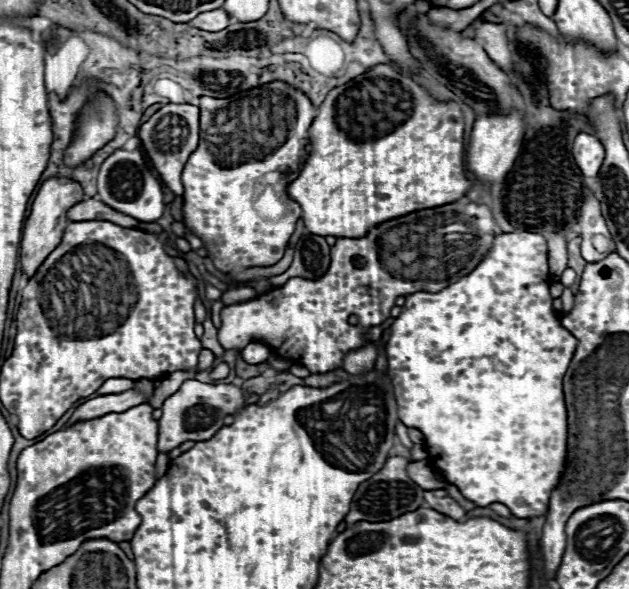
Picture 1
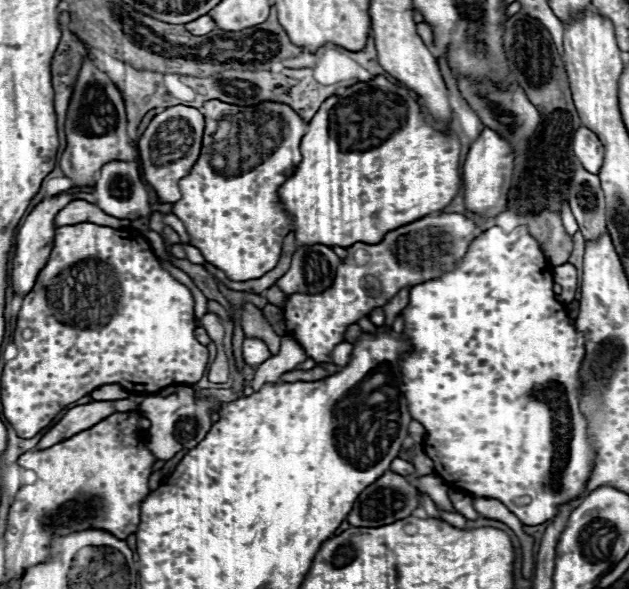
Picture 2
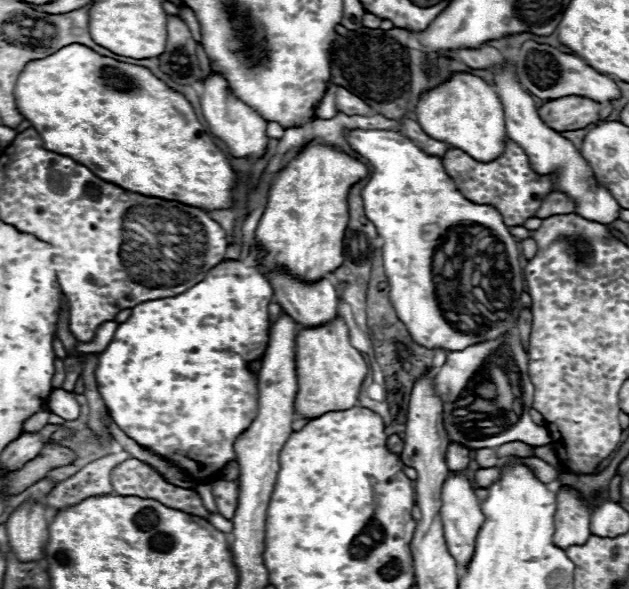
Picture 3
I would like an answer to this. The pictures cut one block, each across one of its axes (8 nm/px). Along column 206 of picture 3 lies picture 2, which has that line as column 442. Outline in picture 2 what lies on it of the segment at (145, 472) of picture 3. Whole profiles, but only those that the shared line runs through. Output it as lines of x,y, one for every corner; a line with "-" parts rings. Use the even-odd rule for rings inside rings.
440,510
440,514
442,514
442,520
446,520
448,524
452,524
452,526
456,526
456,528
466,528
466,518
462,516
462,514
458,514
458,512
444,512
444,510

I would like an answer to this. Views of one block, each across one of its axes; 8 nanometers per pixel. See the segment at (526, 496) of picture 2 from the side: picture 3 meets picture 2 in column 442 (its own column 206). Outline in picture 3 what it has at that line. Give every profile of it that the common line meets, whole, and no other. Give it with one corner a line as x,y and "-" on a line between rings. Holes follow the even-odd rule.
222,260
220,264
216,264
206,274
206,278
202,282
198,282
190,290
178,294
176,298
158,298
158,300
148,300
148,302
142,302
142,304
134,306
132,316
126,322
118,324
118,330
116,330
112,342
98,356
98,366
94,370
100,396
104,398
104,404
108,406
108,414
118,424
118,428
126,436
130,436
138,446
142,446
142,448
154,452
156,456
164,458
164,462
178,466
184,474
192,476
194,480
202,482
202,480
208,480
208,478
216,478
220,474
220,470
228,462
236,460
234,440
242,432
246,432
248,426
252,424
252,420
256,418
258,374
250,368
250,362
260,360
264,356
264,352
266,352
266,346
268,346
268,324
270,324
270,320
268,320
268,304
270,304
270,300
272,300
272,286
254,266
246,266
240,260

